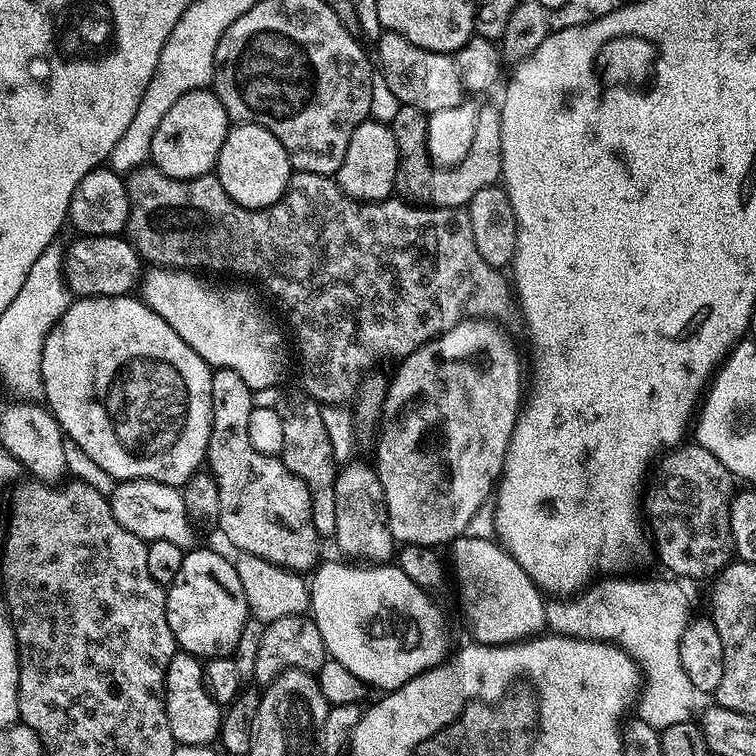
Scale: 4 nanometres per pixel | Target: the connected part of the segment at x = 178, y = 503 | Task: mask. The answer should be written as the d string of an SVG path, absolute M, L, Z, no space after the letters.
M121 480L115 487L116 489L110 492L112 517L122 526L126 526L130 534L142 538L145 542L174 542L174 546L185 550L193 547L194 525L187 518L179 487L153 480Z

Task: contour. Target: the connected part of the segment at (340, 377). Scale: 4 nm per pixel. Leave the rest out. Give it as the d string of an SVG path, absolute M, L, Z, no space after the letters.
M145 166L143 168L135 168L133 172L127 173L126 183L128 186L128 201L130 202L130 214L128 215L128 226L126 229L127 239L130 241L136 253L140 255L141 261L147 262L152 266L159 266L162 268L183 268L185 270L208 270L204 268L229 268L232 272L237 272L240 276L257 276L262 283L268 287L268 292L272 296L276 296L276 300L282 307L288 308L288 320L292 323L292 332L296 335L296 344L294 340L294 348L300 351L300 364L304 367L304 384L302 384L303 391L308 395L313 396L316 400L325 404L339 404L343 405L345 402L351 401L355 397L361 380L364 378L366 369L379 356L396 356L395 358L403 358L416 348L420 348L427 342L432 340L435 336L441 336L446 330L450 330L454 325L460 323L462 318L500 318L500 315L508 308L508 303L513 303L514 292L510 287L510 280L501 269L490 266L486 262L486 258L482 258L482 253L478 250L478 245L474 242L474 233L470 231L470 218L467 211L461 210L459 207L451 206L417 206L403 198L389 198L386 200L377 200L375 202L361 202L347 196L336 183L332 176L323 176L322 174L314 174L313 172L297 172L293 171L292 177L288 180L288 188L284 192L284 197L278 202L274 202L269 208L243 208L234 202L234 198L230 198L230 194L226 194L226 190L222 190L222 182L214 174L207 176L199 176L193 180L179 180L178 178L170 178L166 174L162 174L154 166Z

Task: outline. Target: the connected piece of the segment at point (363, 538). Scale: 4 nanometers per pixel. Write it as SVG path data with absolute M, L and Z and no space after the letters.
M352 458L337 471L336 505L338 506L338 526L334 543L340 547L339 555L349 561L367 562L372 566L389 563L394 556L394 548L392 552L394 541L388 525L388 511L384 501L382 482L371 463L363 464L357 458Z

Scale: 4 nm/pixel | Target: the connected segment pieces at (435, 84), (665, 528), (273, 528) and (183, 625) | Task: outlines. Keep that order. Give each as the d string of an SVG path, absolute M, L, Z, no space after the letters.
M387 30L381 31L375 44L374 60L378 65L378 75L386 78L386 86L390 86L394 98L398 98L401 104L418 106L418 110L431 114L438 110L447 110L449 106L465 103L464 82L455 59L449 53L422 50L406 38L402 38L402 34L394 34Z
M688 443L671 449L655 465L654 475L646 488L646 524L650 529L651 543L652 540L656 543L656 556L672 571L669 573L673 577L685 581L715 577L734 556L730 530L730 506L734 495L732 472L726 470L726 466L722 466L722 462L718 462L718 458L714 458L714 454L701 444Z
M217 368L212 373L212 381L210 382L210 402L212 403L212 433L210 434L210 442L208 443L208 454L206 457L206 468L211 473L214 482L218 486L219 501L221 502L220 519L218 528L224 531L224 536L233 544L236 552L249 552L258 558L266 558L266 562L277 564L283 568L288 568L292 572L308 574L317 567L320 556L320 544L322 544L321 536L316 532L314 526L314 518L312 517L312 499L310 498L310 490L306 486L306 482L302 482L302 478L298 478L287 468L280 456L267 456L258 450L254 450L254 446L250 446L248 441L248 416L251 414L252 392L246 386L246 382L242 382L242 378L238 378L238 374L234 374L234 370L229 368Z
M196 546L185 551L174 582L166 588L166 622L179 651L204 660L232 656L249 618L235 563L212 548Z

